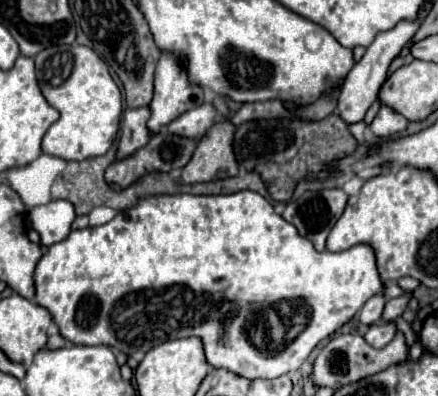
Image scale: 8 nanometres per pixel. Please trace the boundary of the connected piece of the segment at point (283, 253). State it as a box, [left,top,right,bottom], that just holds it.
[35,190,385,380]

